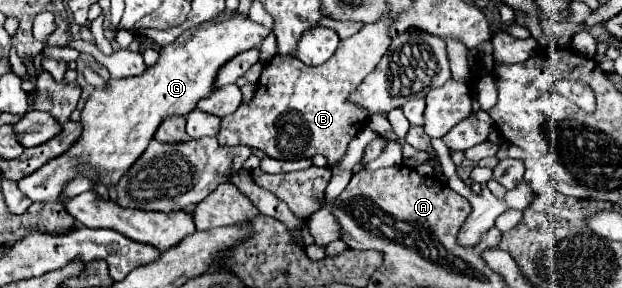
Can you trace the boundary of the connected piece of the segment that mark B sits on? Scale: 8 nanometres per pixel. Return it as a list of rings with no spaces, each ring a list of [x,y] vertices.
[[[388,16],[378,24],[364,26],[358,34],[340,40],[334,56],[320,66],[306,66],[294,56],[274,56],[262,70],[256,94],[250,104],[222,118],[218,134],[220,144],[248,144],[276,160],[302,160],[322,154],[328,160],[332,177],[325,190],[326,206],[310,216],[308,226],[314,238],[328,238],[328,244],[340,238],[340,226],[332,216],[330,202],[349,184],[353,173],[338,168],[348,142],[358,134],[368,114],[346,102],[348,94],[368,76],[390,46]]]

